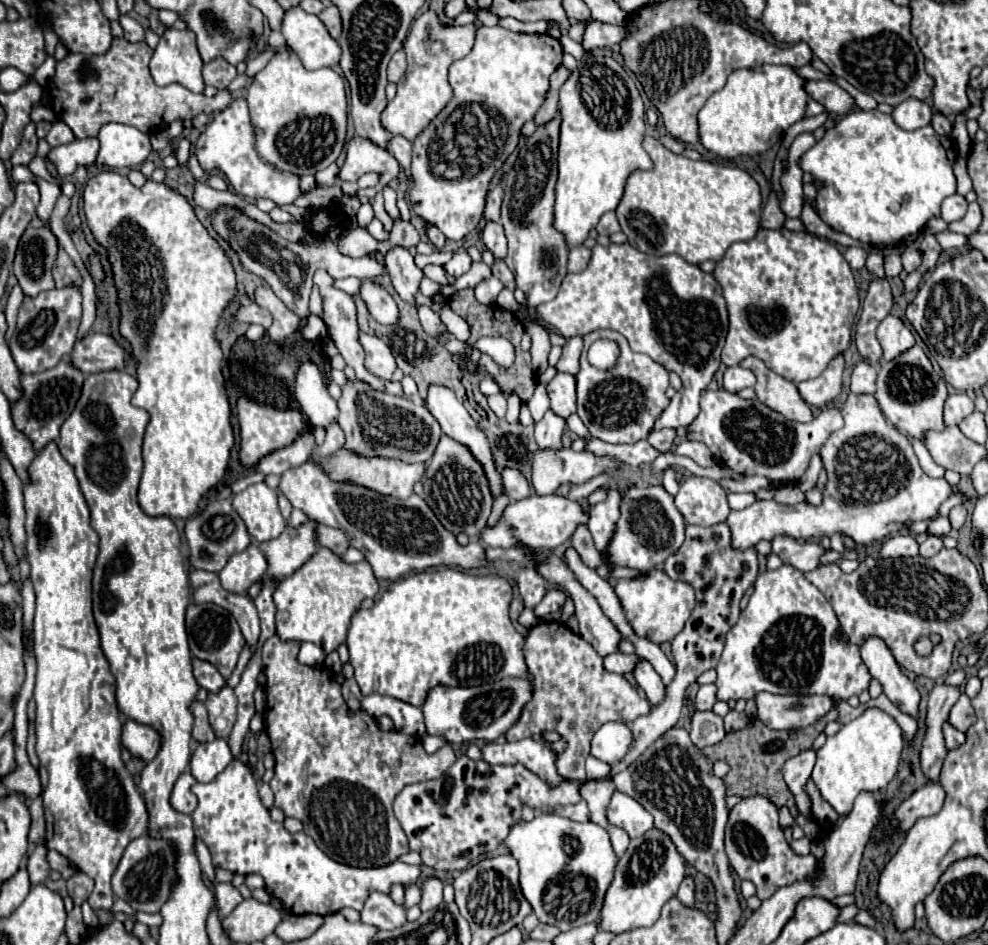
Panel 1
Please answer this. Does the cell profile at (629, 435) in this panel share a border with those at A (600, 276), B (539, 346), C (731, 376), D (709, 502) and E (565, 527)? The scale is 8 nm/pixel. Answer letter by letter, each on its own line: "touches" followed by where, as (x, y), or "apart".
A: touches (629, 345)
B: apart
C: apart
D: apart
E: apart

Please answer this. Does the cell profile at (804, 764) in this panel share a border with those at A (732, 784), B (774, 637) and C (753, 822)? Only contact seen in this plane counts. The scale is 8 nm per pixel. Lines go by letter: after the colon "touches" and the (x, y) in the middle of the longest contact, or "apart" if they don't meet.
A: touches (787, 784)
B: apart
C: apart

